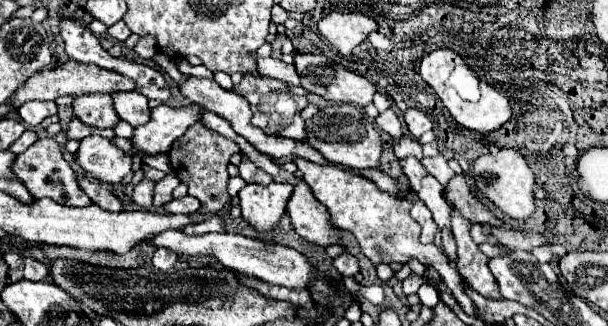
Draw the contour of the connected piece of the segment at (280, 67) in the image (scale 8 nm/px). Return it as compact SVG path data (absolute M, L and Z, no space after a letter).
M259 58L257 60L257 72L265 78L277 78L283 80L291 86L299 86L299 76L295 72L295 66L285 64L283 60L275 60L275 58Z

